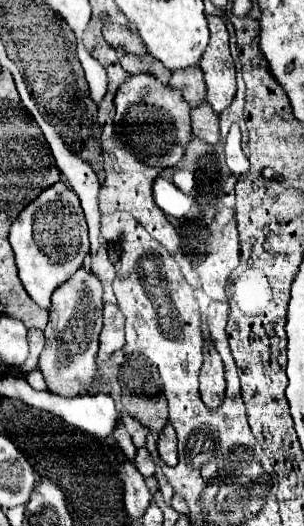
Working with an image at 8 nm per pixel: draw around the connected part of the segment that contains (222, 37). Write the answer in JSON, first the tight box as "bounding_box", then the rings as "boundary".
{"bounding_box":[199,16,235,114],"boundary":[[[207,16],[211,40],[201,56],[199,66],[203,66],[203,78],[207,86],[205,100],[219,114],[235,98],[235,66],[229,54],[229,34],[219,16]]]}

